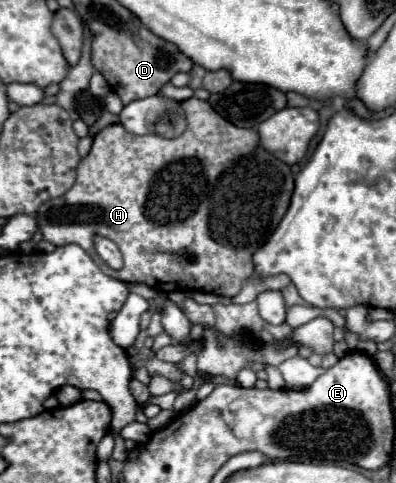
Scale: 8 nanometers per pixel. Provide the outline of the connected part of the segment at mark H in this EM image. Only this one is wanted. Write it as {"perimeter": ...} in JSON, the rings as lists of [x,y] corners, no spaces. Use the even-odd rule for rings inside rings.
{"perimeter":[[[189,98],[183,102],[183,112],[187,112],[187,128],[173,140],[159,134],[131,136],[119,124],[103,128],[95,136],[91,152],[79,162],[79,176],[73,188],[61,198],[43,204],[37,212],[37,224],[43,238],[51,244],[79,244],[105,274],[127,284],[147,284],[159,292],[197,290],[231,298],[241,292],[243,282],[251,276],[253,252],[265,244],[287,212],[293,194],[293,174],[285,162],[259,146],[259,136],[253,128],[229,124],[209,102]],[[231,174],[233,188],[219,186],[221,176]],[[95,236],[105,236],[117,244],[123,254],[121,270],[113,270],[101,260],[93,244]]]}

